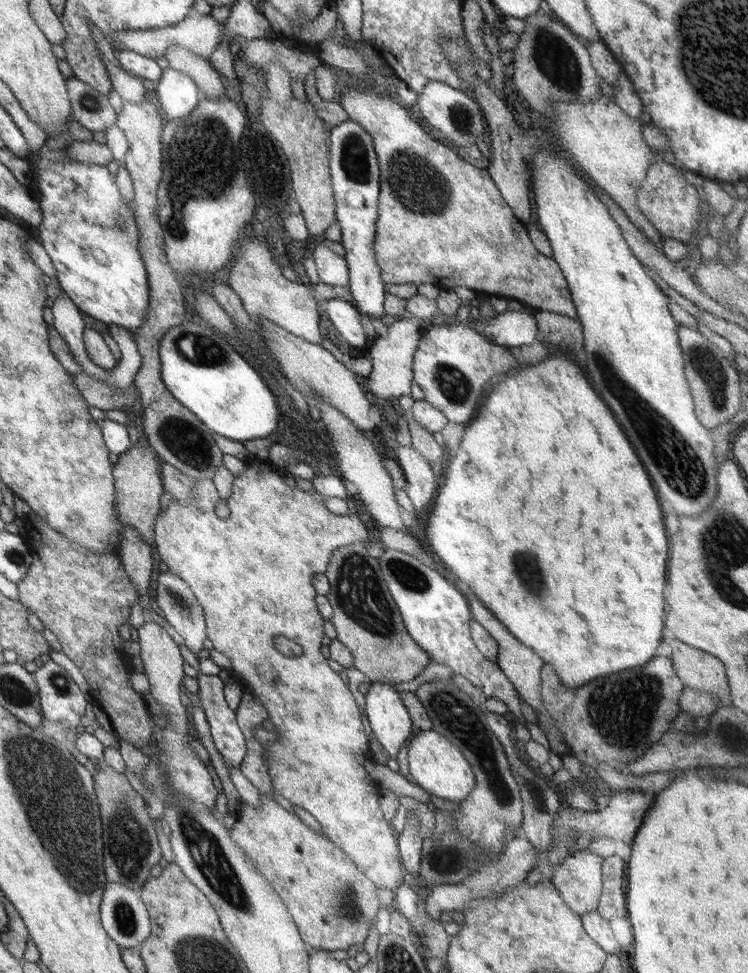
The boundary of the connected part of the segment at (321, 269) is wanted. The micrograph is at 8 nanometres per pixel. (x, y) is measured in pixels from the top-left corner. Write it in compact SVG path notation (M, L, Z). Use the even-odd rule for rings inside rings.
M318 244L313 250L312 259L318 272L318 282L330 286L347 286L348 268L342 256Z

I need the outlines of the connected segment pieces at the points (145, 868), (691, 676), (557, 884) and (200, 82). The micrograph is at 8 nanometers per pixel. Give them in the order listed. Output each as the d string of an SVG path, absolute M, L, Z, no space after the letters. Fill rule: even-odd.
M99 761L98 768L92 770L96 799L101 810L103 824L103 864L108 882L123 884L139 892L149 877L150 868L158 864L162 857L156 837L158 823L149 817L145 801L127 782L123 774ZM113 834L113 838L109 838ZM107 840L115 840L107 842Z
M675 638L667 639L665 641L671 648L670 659L674 673L685 687L713 693L718 698L719 707L728 707L729 705L732 705L730 704L730 698L728 697L728 684L726 681L726 674L724 673L724 666L718 658L715 658L706 652L690 648Z
M587 849L577 851L574 855L566 855L563 864L560 864L560 860L554 861L554 878L549 878L547 885L557 889L557 895L569 907L569 911L578 916L593 912L598 906L601 894L601 862L603 862L601 856Z
M169 45L163 56L169 68L186 74L197 85L201 97L205 99L222 99L223 85L218 72L211 67L207 59L194 55L181 45Z

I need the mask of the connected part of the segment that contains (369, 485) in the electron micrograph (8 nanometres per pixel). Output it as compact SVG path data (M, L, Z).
M313 398L307 400L311 405L312 411L317 412L329 433L333 448L335 448L337 466L341 470L343 480L351 482L358 490L356 501L359 506L363 506L377 524L382 527L392 528L393 530L403 531L404 533L407 532L405 530L407 527L402 525L399 511L397 511L392 480L385 470L377 451L373 449L373 445L363 436L363 432L355 429L353 424L345 416L341 415L336 408L325 404L323 400L314 400Z

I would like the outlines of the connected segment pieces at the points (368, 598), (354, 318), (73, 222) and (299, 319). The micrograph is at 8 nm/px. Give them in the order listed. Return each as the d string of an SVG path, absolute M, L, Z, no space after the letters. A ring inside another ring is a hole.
M361 541L336 548L325 567L324 575L329 583L329 590L327 590L325 598L331 605L330 621L336 635L334 640L339 641L349 649L352 665L363 676L366 676L370 683L385 682L389 685L396 682L409 682L427 666L430 658L405 633L398 608L383 580L379 561L367 555L366 550L367 542Z
M335 298L328 299L325 304L325 312L327 312L329 322L350 346L361 348L365 344L366 336L361 327L360 314L351 302Z
M41 147L34 159L37 176L32 172L30 190L40 205L42 219L37 226L39 238L56 270L58 286L80 312L103 325L116 324L134 334L140 327L148 301L148 286L143 263L137 252L137 227L131 204L126 204L117 192L113 176L107 167L69 161L64 149L47 150Z
M251 238L243 245L238 245L236 242L229 264L231 267L226 283L240 298L242 307L253 323L258 326L261 319L267 319L293 336L313 344L320 344L322 336L317 329L319 315L315 309L317 292L312 287L292 283L283 277L278 264L271 261L269 250L263 243L255 242Z

